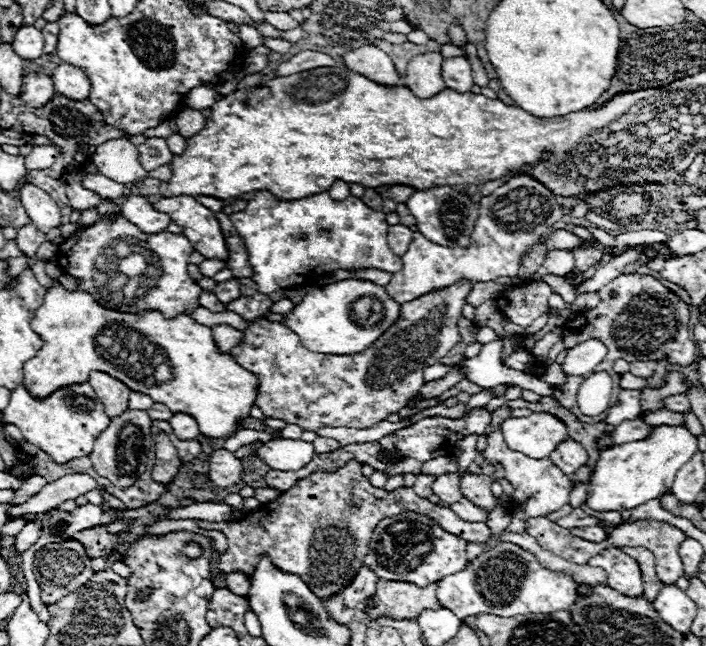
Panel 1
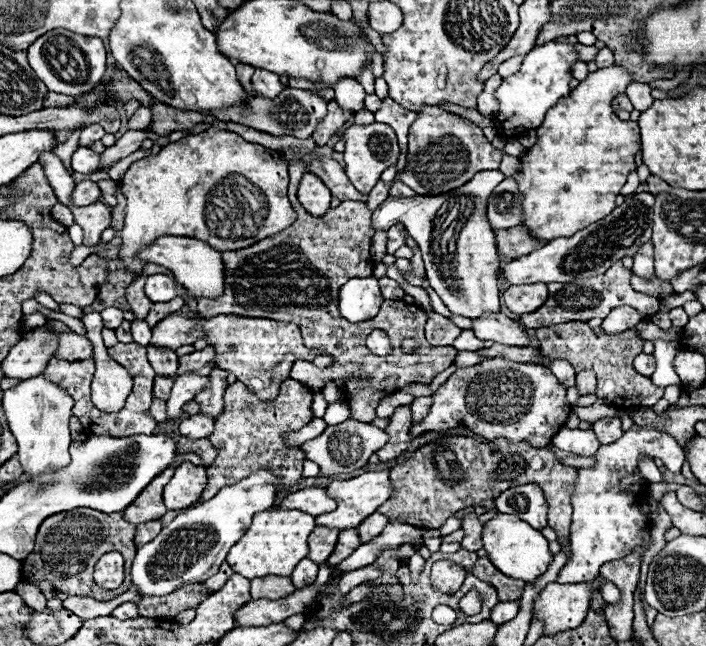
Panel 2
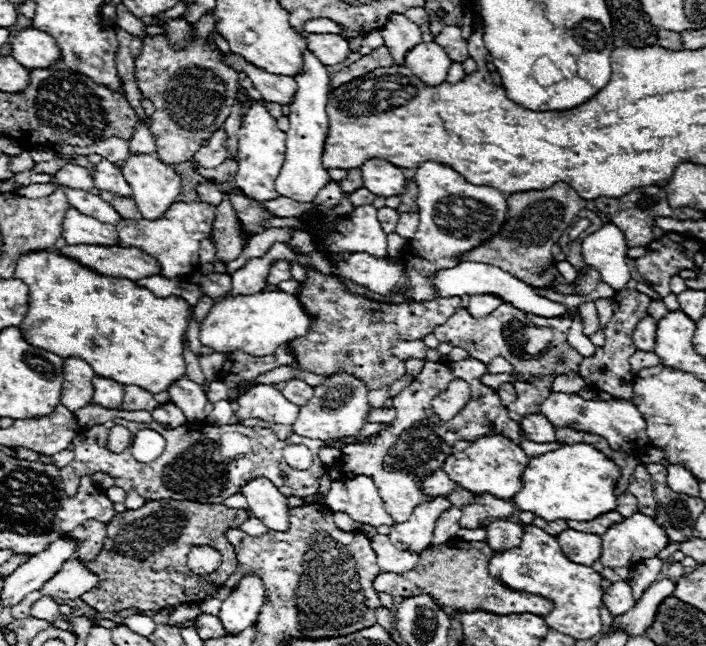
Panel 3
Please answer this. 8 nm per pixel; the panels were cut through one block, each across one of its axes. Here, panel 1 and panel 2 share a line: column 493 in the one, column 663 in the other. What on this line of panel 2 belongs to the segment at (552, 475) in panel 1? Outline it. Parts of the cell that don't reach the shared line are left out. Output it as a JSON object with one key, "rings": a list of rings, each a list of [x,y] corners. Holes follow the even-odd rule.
{"rings":[[[632,426],[618,442],[602,444],[596,452],[594,468],[578,468],[576,492],[572,496],[574,514],[570,526],[570,562],[566,562],[558,572],[556,582],[588,582],[598,576],[598,568],[602,564],[628,556],[642,542],[640,532],[650,524],[650,520],[642,518],[642,510],[638,510],[640,496],[632,494],[632,486],[642,478],[636,466],[642,454],[660,458],[670,472],[682,470],[684,450],[680,444],[664,432],[644,426]]]}

